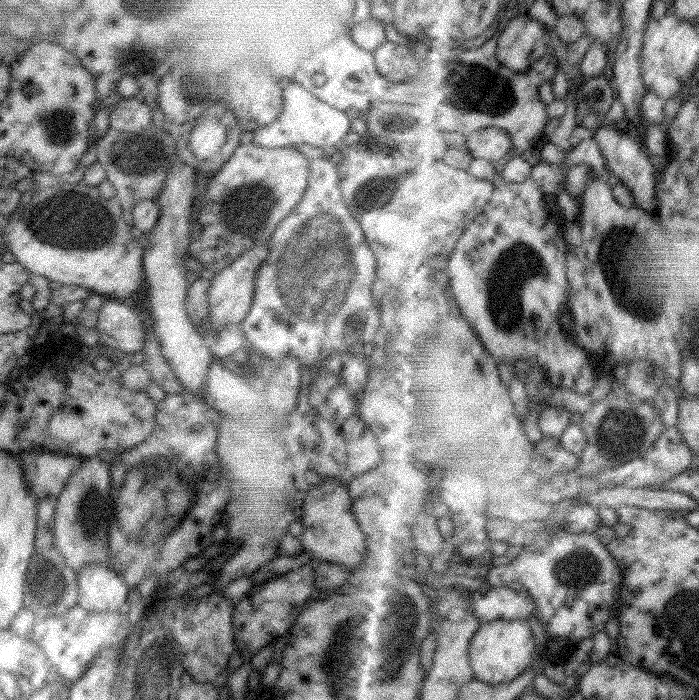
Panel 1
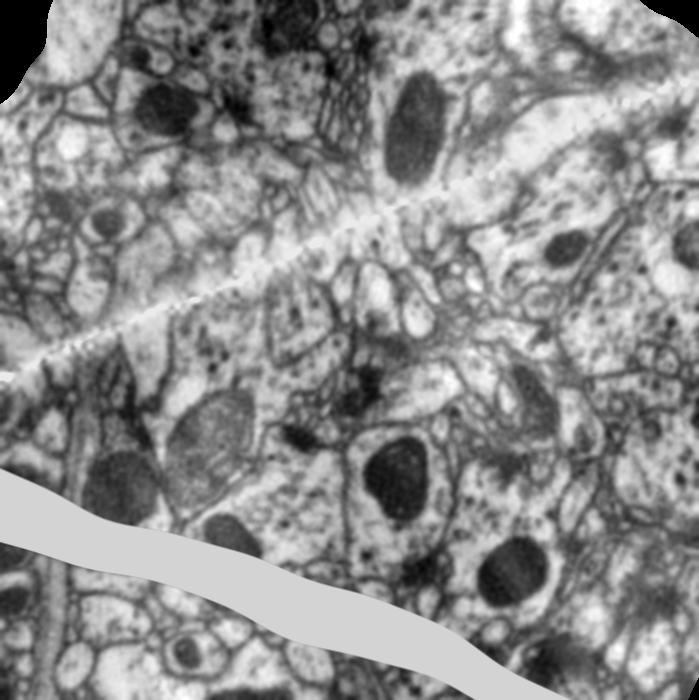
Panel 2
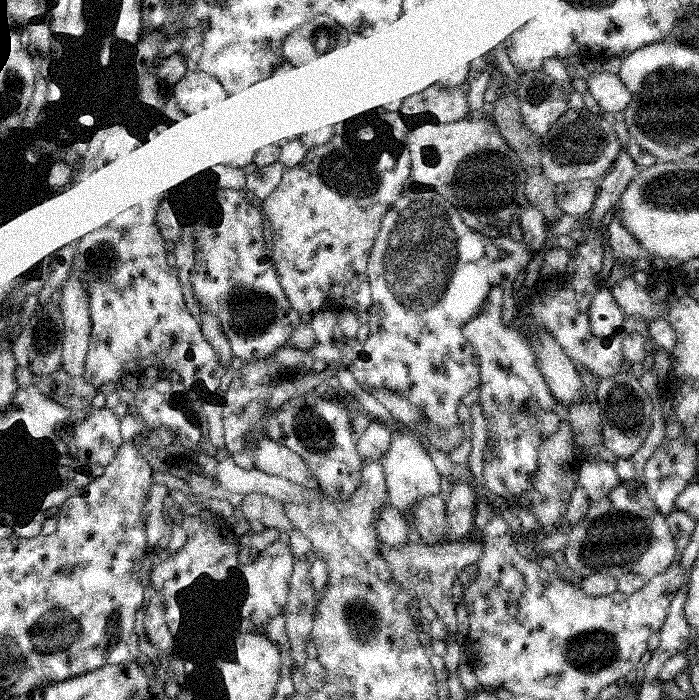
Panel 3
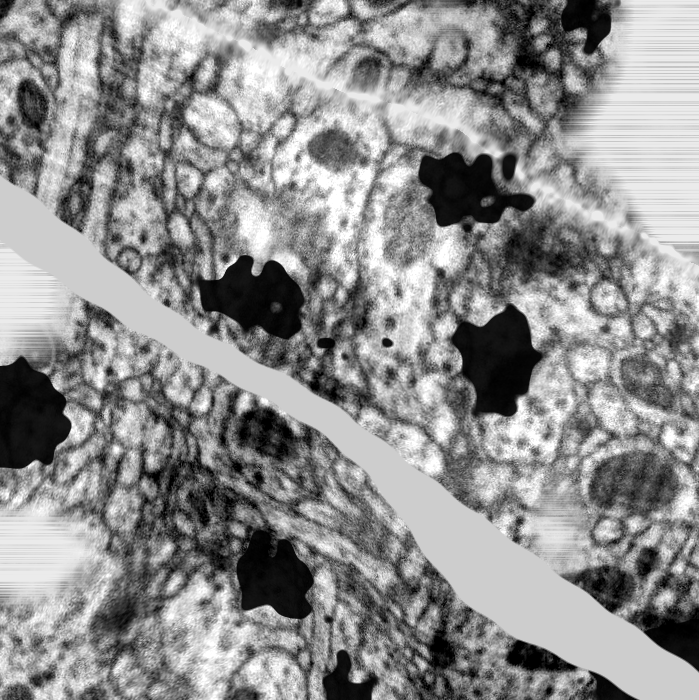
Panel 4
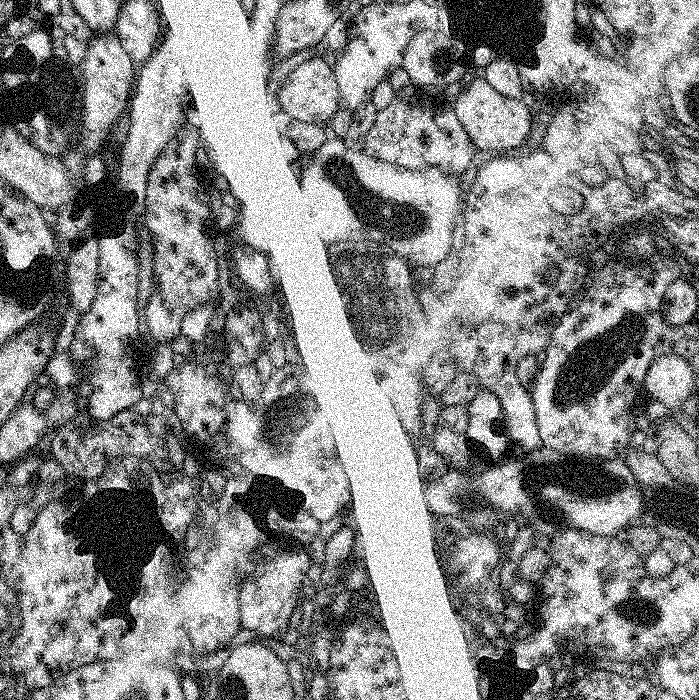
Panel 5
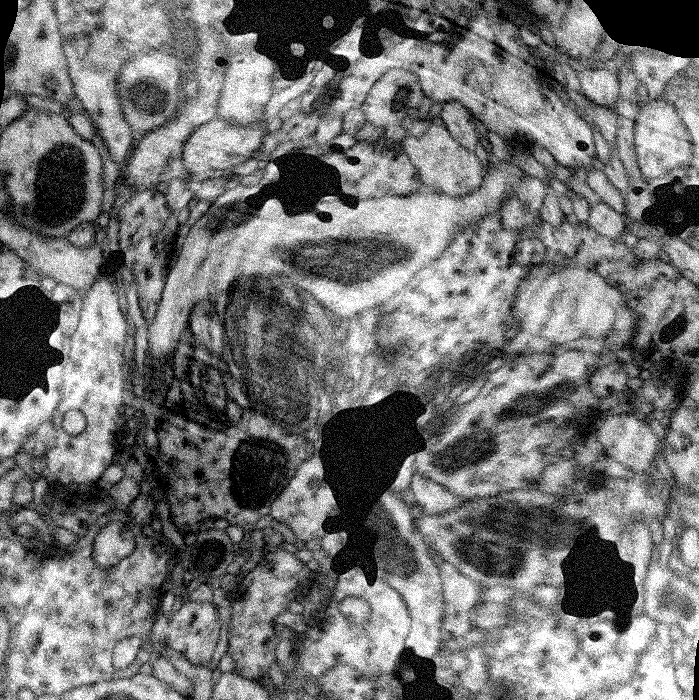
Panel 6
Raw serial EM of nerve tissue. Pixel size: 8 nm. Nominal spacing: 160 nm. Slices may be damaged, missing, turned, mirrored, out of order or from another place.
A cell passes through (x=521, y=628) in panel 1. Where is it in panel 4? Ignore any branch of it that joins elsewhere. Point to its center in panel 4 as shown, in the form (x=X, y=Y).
(x=272, y=691)

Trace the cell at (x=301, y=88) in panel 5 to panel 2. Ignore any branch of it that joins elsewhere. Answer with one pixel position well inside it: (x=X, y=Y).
(x=308, y=658)

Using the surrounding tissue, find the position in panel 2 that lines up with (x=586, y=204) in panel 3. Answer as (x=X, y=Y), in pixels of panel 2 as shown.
(x=47, y=418)

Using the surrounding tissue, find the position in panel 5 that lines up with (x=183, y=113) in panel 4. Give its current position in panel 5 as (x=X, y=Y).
(x=292, y=93)

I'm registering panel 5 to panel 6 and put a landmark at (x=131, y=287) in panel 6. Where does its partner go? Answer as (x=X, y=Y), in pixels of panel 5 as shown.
(x=161, y=234)

